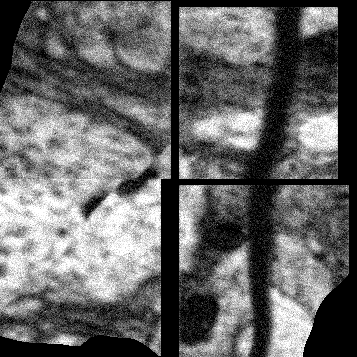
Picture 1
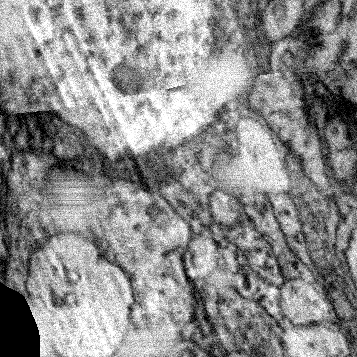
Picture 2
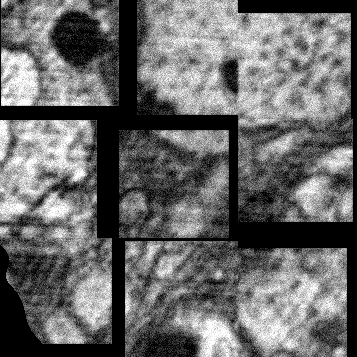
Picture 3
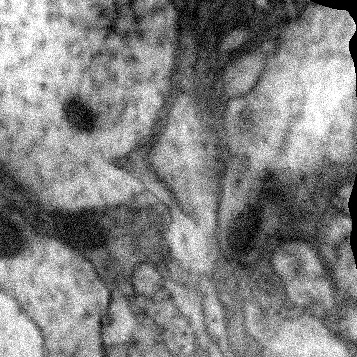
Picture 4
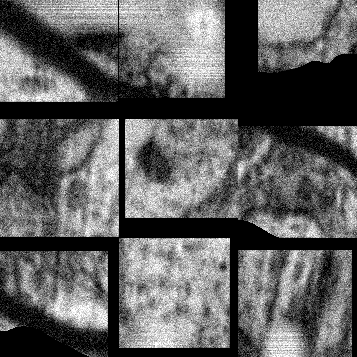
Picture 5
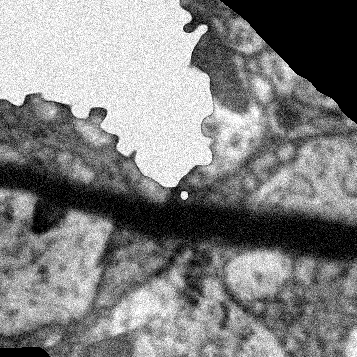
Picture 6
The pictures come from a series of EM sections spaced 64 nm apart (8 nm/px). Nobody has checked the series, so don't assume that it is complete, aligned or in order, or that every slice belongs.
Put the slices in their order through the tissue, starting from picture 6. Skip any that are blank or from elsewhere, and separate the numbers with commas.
6, 3, 1, 2, 4, 5

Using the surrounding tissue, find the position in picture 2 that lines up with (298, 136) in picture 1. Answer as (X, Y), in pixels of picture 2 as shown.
(287, 280)

